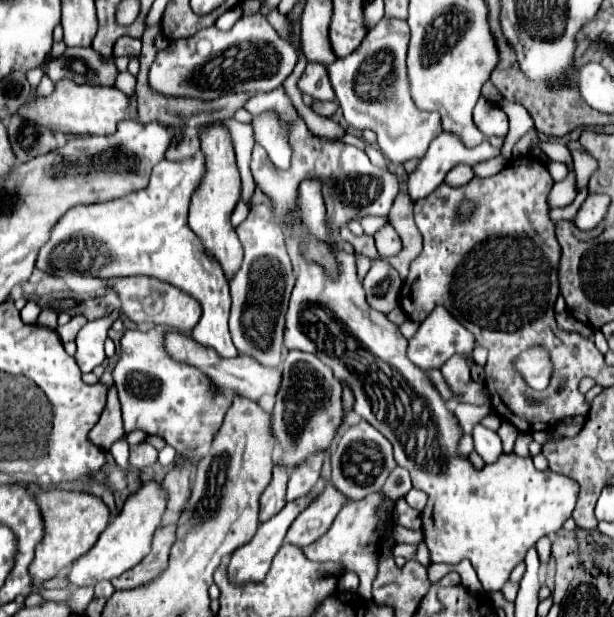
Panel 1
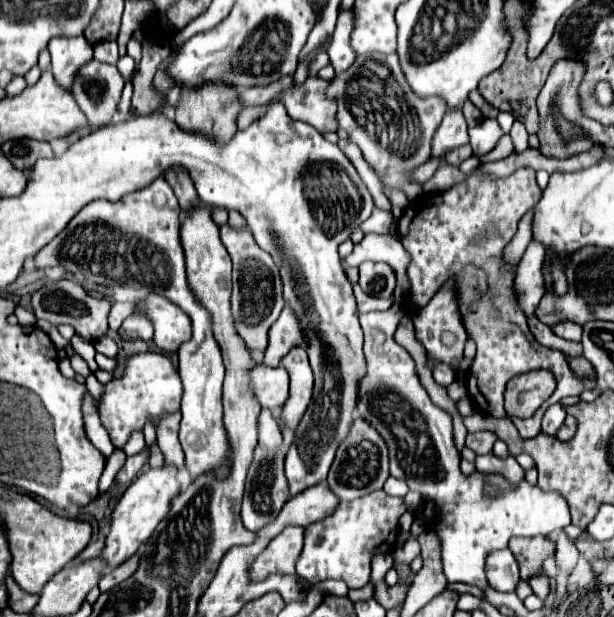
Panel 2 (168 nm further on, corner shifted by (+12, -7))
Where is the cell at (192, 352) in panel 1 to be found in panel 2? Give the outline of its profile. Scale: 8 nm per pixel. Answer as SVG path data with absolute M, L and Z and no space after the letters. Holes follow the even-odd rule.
M256 365L250 373L250 387L254 399L264 409L278 409L286 403L288 399L288 371L284 367L266 367L266 365Z

